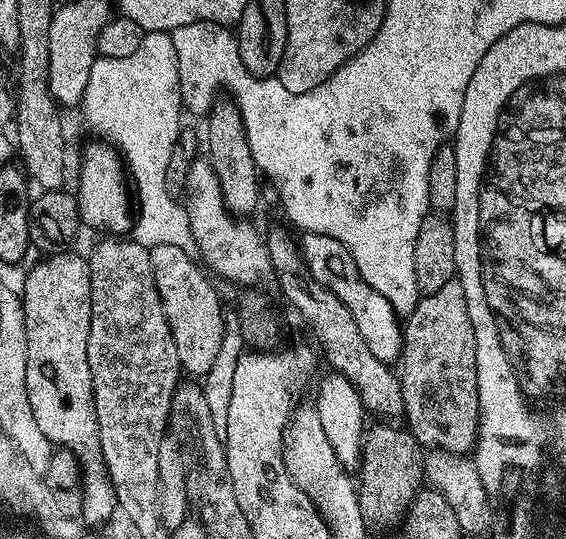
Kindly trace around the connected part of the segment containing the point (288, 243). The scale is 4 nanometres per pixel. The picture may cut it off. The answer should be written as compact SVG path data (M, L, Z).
M277 226L270 234L264 235L264 240L273 265L275 282L281 285L282 296L301 313L302 320L313 329L318 342L316 345L323 351L324 361L326 358L336 373L351 382L370 415L378 414L381 417L378 419L381 420L400 419L405 412L400 377L392 365L377 360L367 348L352 312L344 306L342 300L339 300L339 296L325 287L311 284L298 239L296 237L293 239L283 227Z

